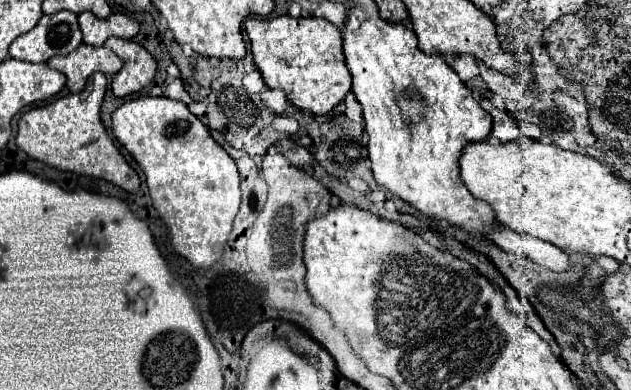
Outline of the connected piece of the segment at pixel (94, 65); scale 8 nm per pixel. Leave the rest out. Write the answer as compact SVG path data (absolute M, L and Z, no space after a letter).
M81 43L69 55L51 57L47 65L67 77L67 87L71 93L79 93L93 73L101 71L105 75L115 75L123 67L123 61L105 45L93 47Z

